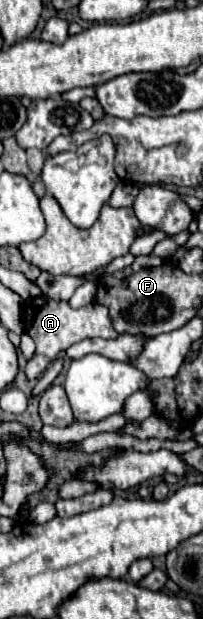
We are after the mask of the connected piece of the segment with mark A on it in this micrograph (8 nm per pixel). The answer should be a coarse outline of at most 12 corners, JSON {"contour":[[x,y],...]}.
{"contour":[[39,296],[27,304],[37,344],[25,366],[37,378],[85,338],[117,338],[107,308]]}

